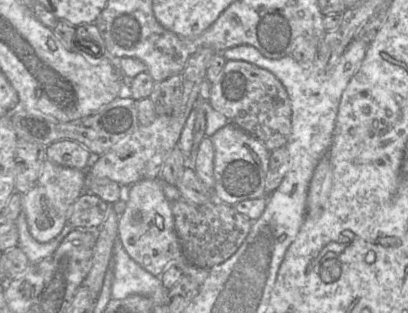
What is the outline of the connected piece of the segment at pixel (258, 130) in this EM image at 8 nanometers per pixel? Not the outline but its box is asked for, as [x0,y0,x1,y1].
[209,61,291,151]

